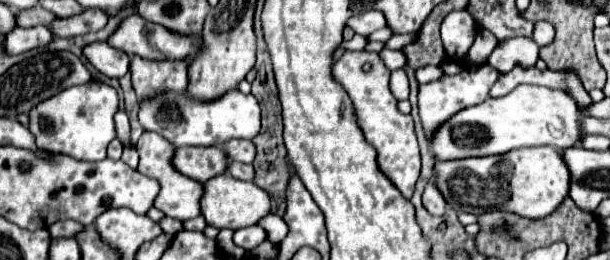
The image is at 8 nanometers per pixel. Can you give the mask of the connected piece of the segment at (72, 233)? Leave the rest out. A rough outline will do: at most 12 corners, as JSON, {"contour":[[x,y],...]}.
{"contour":[[76,221],[54,223],[52,237],[72,237],[84,231]]}

